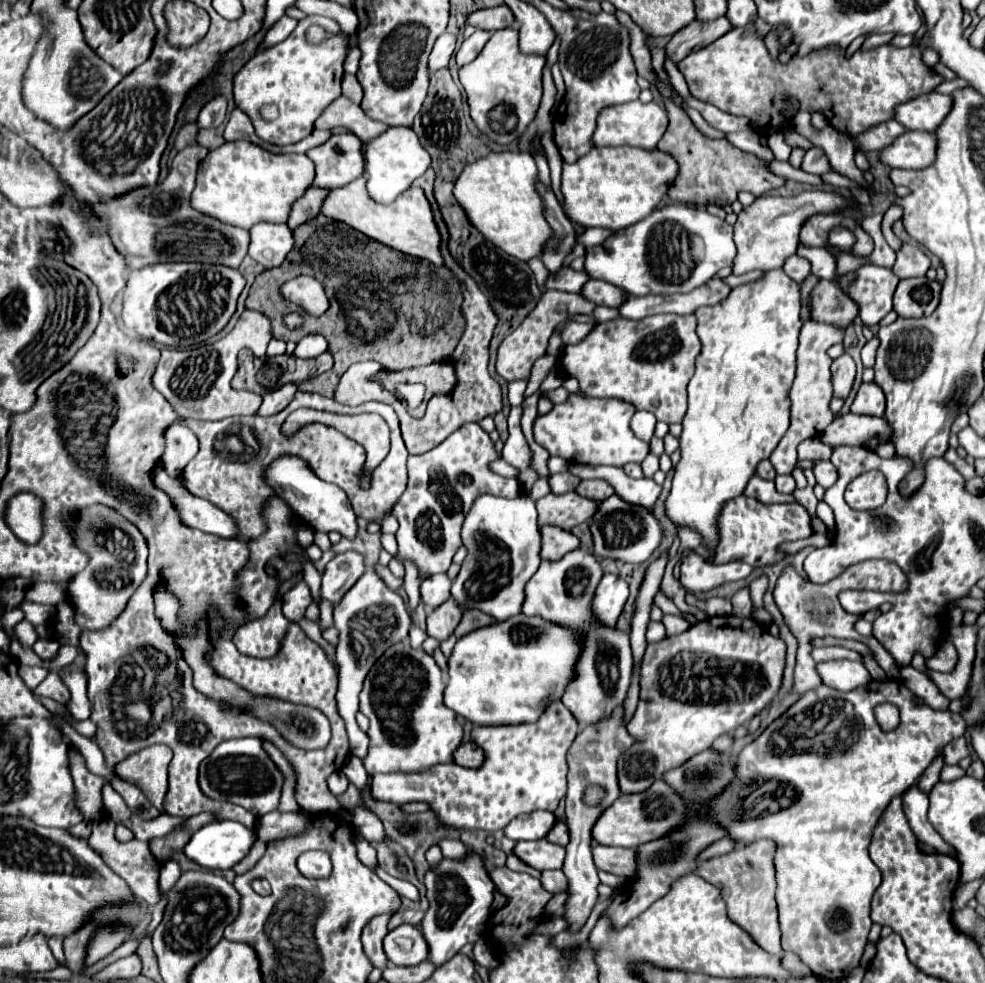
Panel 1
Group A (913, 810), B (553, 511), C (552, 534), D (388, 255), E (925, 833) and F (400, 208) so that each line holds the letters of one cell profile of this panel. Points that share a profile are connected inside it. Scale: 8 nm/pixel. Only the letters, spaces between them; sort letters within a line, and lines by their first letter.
A E
B
C
D
F

